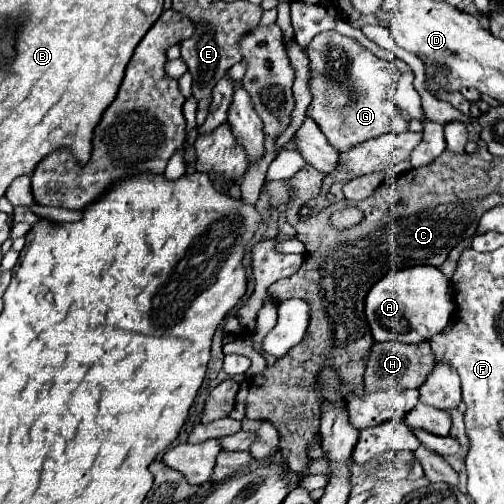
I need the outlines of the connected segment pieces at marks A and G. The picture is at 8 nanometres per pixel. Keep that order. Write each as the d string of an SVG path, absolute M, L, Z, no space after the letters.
M416 265L398 271L390 271L368 291L366 295L366 319L376 341L402 341L420 343L432 335L444 331L454 317L454 291L452 283L442 275L438 267Z
M324 31L316 35L308 45L308 59L312 75L312 103L306 115L318 123L332 147L338 151L350 151L352 147L388 131L408 129L408 121L400 117L398 109L388 97L388 89L400 75L396 65L378 59L356 39L344 37L336 31Z

